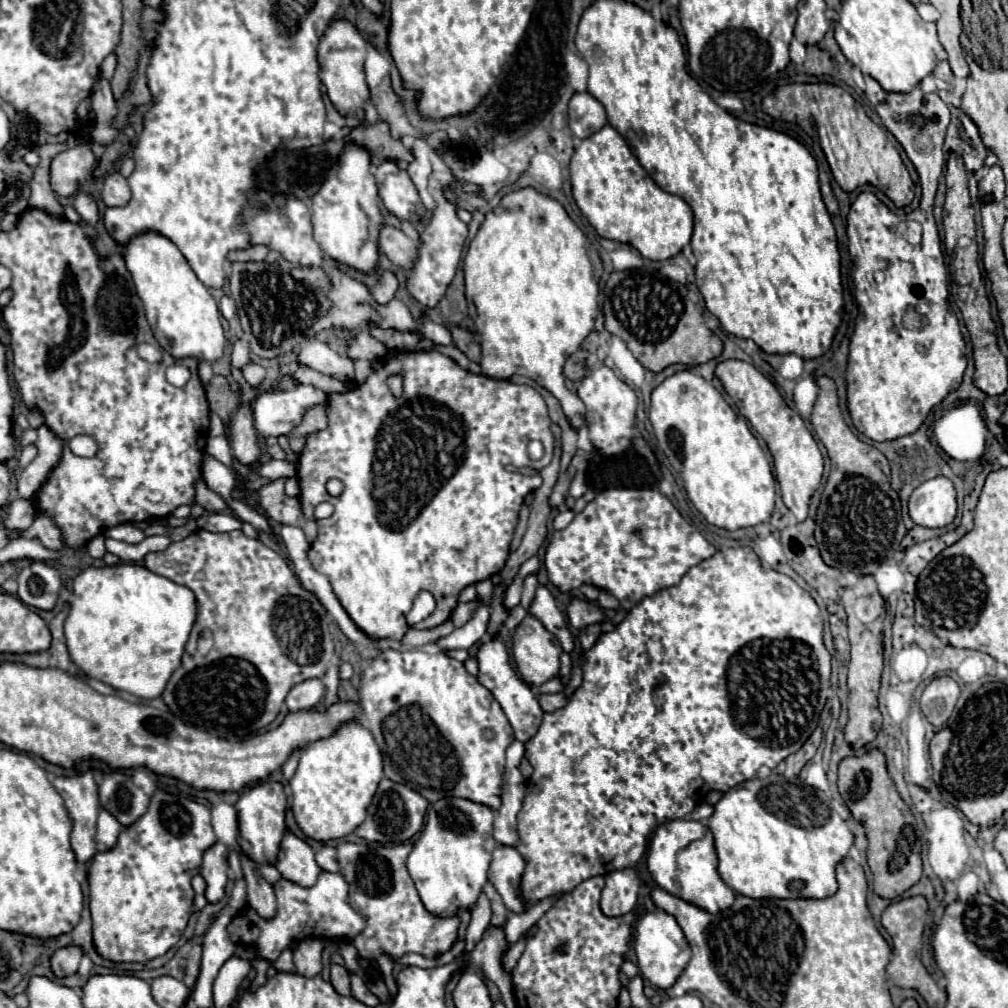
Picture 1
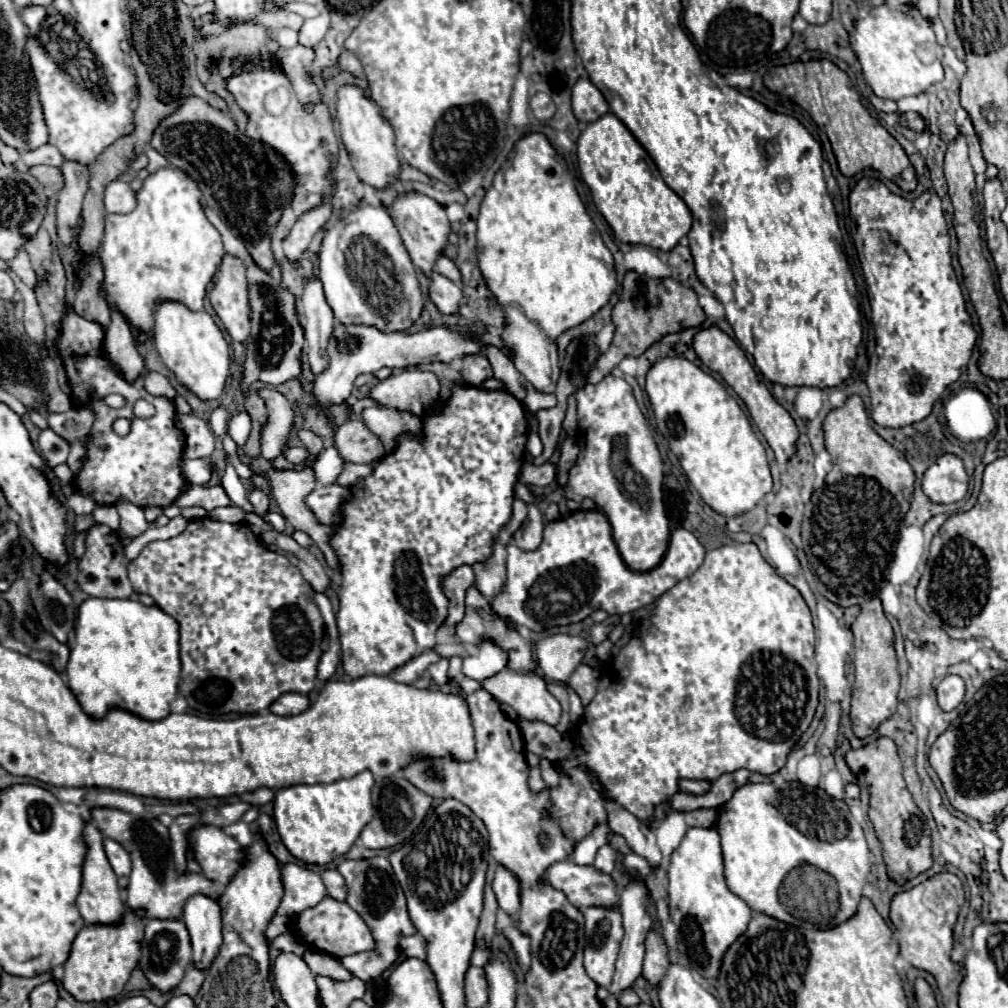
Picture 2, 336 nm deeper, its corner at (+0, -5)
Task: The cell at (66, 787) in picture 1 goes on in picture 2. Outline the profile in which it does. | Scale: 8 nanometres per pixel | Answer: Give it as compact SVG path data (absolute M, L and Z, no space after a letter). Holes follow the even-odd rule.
M91 819L85 821L83 841L87 845L87 855L85 855L85 863L83 863L83 885L81 885L81 893L77 897L79 913L85 919L85 923L89 923L89 925L117 923L125 913L125 903L121 899L121 891L119 891L119 885L115 879L115 873L111 871L111 865L107 863L107 855L103 851L103 835L99 833L99 829L93 825Z

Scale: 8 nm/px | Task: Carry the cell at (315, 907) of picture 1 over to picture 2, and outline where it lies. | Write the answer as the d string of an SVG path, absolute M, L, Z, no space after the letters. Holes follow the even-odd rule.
M329 895L319 905L299 913L295 919L295 929L299 931L299 935L309 947L315 947L317 951L333 955L337 959L343 959L347 955L355 955L361 951L369 951L371 947L375 947L375 939L367 923L345 901L337 901Z

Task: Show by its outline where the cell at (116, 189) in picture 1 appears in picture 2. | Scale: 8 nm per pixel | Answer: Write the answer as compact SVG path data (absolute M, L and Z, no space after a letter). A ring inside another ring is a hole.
M113 181L105 189L105 213L129 213L135 209L135 191L125 181Z

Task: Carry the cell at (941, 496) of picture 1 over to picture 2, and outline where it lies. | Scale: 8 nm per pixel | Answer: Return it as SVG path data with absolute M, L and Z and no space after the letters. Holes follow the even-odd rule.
M947 453L925 471L921 487L933 503L949 505L961 501L967 495L967 483L969 477L961 459Z

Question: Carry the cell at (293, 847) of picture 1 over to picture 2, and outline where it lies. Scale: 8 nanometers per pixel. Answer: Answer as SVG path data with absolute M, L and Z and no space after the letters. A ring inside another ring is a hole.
M287 863L281 869L281 877L285 885L285 895L281 899L277 915L295 917L305 909L315 907L327 895L327 889L319 873L311 871L305 865Z

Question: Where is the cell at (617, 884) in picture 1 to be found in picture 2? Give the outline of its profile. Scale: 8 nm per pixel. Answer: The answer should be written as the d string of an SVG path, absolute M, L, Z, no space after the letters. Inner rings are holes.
M583 907L585 915L585 971L597 985L609 987L623 939L619 907Z

